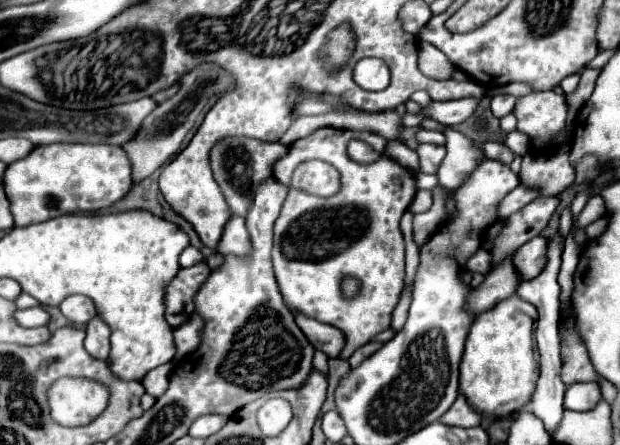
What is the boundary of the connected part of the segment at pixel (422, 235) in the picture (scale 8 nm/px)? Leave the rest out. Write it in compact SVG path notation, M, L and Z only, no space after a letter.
M438 187L438 207L432 207L426 213L414 213L414 241L418 247L422 247L438 229L438 225L446 221L444 197L446 197L446 189Z

